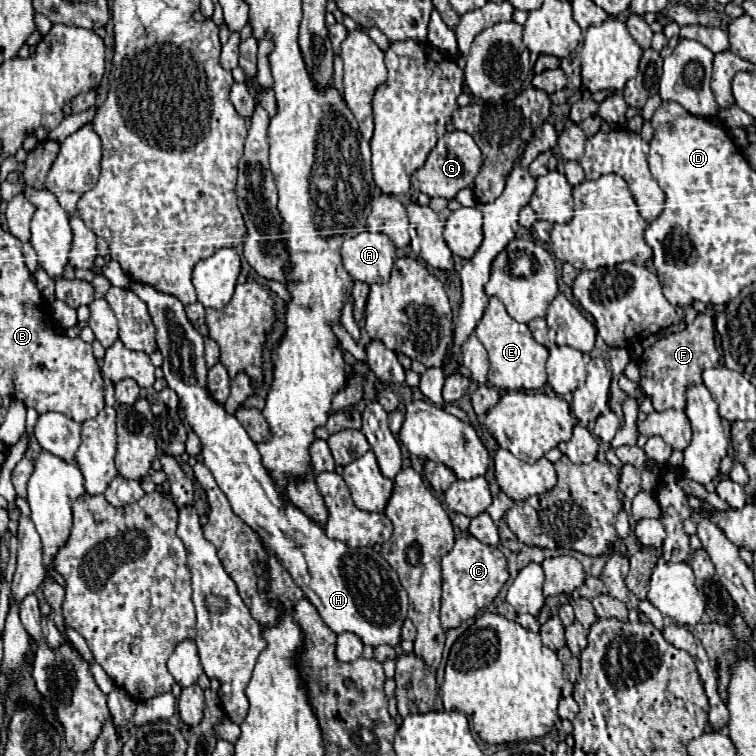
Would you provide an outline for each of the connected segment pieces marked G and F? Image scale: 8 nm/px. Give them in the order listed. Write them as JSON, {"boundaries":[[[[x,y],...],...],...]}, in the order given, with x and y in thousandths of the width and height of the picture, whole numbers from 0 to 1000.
{"boundaries":[[[[614,173],[587,176],[579,184],[577,194],[569,200],[561,221],[545,231],[545,247],[563,255],[566,261],[601,263],[608,250],[624,247],[627,234],[632,231],[635,221],[638,221],[638,202],[619,176],[614,176]]],[[[923,414],[918,427],[907,435],[889,440],[862,459],[857,459],[844,478],[847,488],[847,517],[862,530],[868,544],[878,541],[905,541],[905,517],[915,507],[929,507],[929,491],[937,485],[947,485],[952,478],[952,470],[944,456],[944,419],[937,414]]]]}

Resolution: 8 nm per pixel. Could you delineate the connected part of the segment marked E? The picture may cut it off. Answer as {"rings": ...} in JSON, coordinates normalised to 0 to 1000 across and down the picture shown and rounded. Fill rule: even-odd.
{"rings":[[[648,393],[646,406],[640,409],[640,417],[635,427],[627,435],[627,443],[638,451],[638,456],[646,464],[648,472],[648,493],[646,504],[659,515],[714,515],[722,507],[722,475],[725,464],[720,456],[709,454],[701,435],[693,427],[680,425],[672,414],[667,401],[659,393]]]}

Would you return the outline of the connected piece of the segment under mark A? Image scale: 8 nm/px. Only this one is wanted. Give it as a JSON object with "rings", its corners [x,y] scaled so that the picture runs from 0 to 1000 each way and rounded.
{"rings":[[[476,308],[452,324],[452,351],[468,372],[513,374],[524,327],[508,308]]]}

